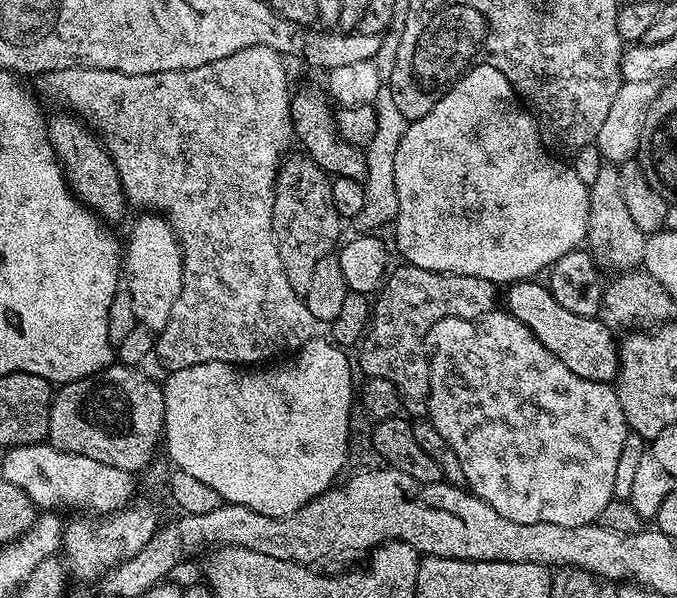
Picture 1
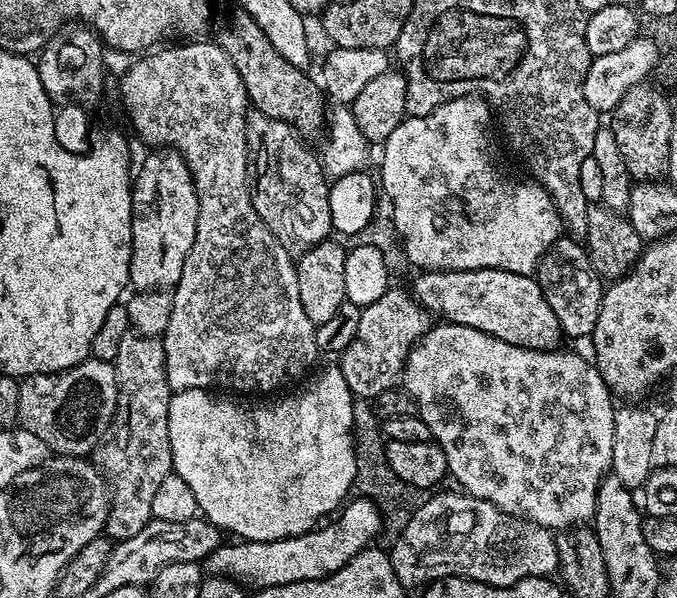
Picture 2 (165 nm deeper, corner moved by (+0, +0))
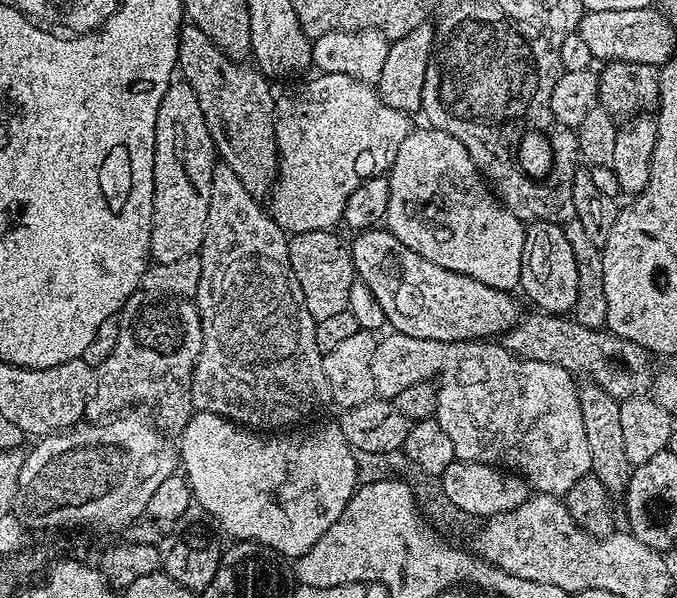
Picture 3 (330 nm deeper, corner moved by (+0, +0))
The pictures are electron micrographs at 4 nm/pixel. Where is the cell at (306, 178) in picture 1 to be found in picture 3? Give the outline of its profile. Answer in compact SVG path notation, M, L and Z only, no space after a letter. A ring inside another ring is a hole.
M185 23L180 30L180 49L178 50L178 72L189 86L198 94L198 106L202 106L204 121L212 135L216 155L229 168L238 174L238 182L246 186L251 196L264 198L277 183L280 170L280 152L276 149L276 96L267 76L251 63L232 60L225 52L218 50L214 42L202 34L193 24Z

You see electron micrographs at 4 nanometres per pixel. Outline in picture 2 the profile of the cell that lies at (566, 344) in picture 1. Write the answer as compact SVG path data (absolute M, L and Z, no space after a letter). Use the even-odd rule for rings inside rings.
M420 270L415 275L410 285L412 295L432 313L433 317L441 321L482 330L494 338L502 338L502 342L510 342L510 346L522 346L543 352L561 347L562 333L558 326L558 318L554 318L554 310L550 310L546 298L542 298L542 290L532 276L514 274L506 270L462 270L461 272Z

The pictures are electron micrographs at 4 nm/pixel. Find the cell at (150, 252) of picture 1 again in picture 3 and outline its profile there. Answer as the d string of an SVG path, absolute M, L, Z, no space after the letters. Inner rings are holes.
M180 78L169 84L158 106L156 137L154 138L154 202L152 203L152 229L150 230L150 256L155 263L174 262L178 258L195 256L206 234L206 214L210 214L210 186L212 170L217 163L216 147L204 121L198 94L188 81Z

